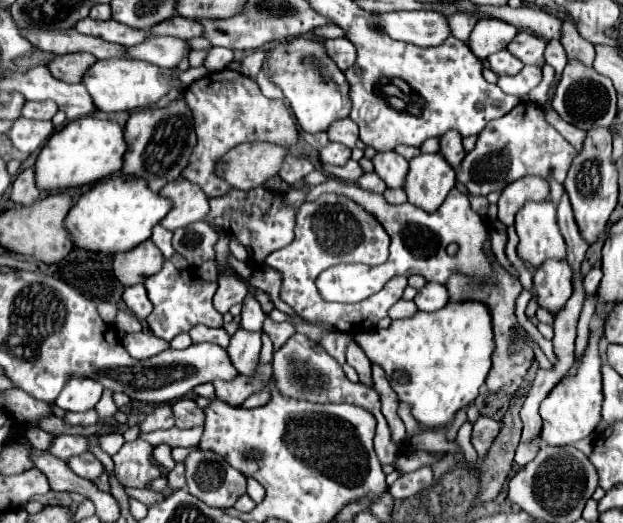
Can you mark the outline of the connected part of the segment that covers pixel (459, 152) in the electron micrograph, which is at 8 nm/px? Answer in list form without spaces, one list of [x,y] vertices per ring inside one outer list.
[[[448,131],[446,135],[440,137],[440,151],[438,151],[448,163],[450,167],[454,167],[458,171],[462,159],[464,159],[464,147],[462,147],[462,137],[456,131]]]

